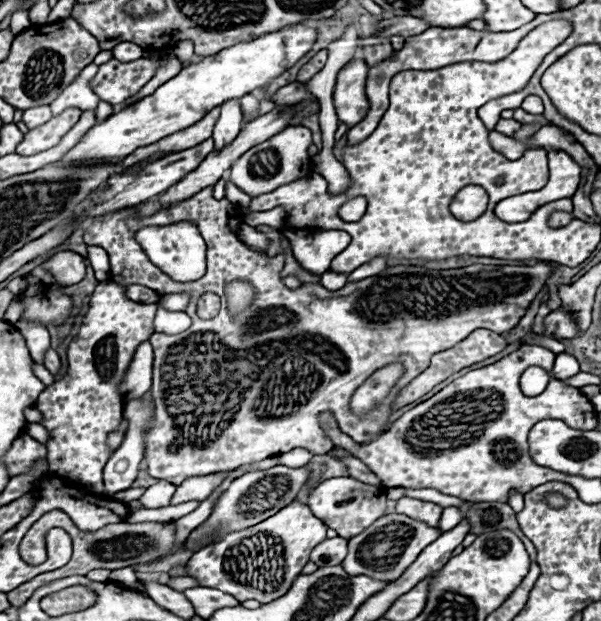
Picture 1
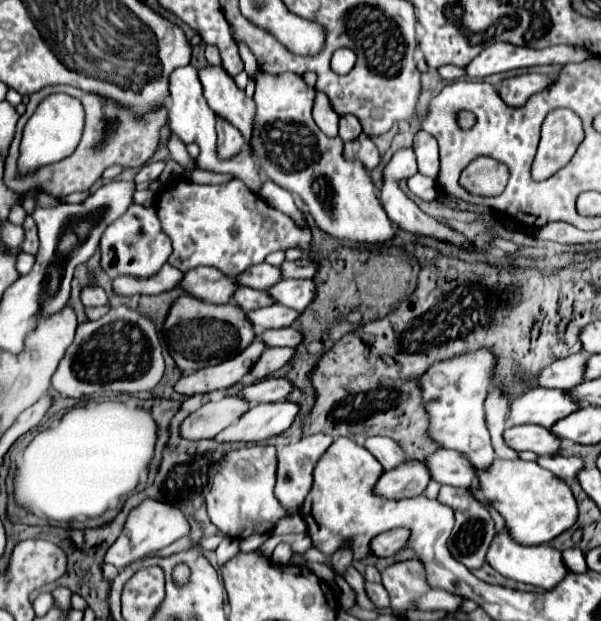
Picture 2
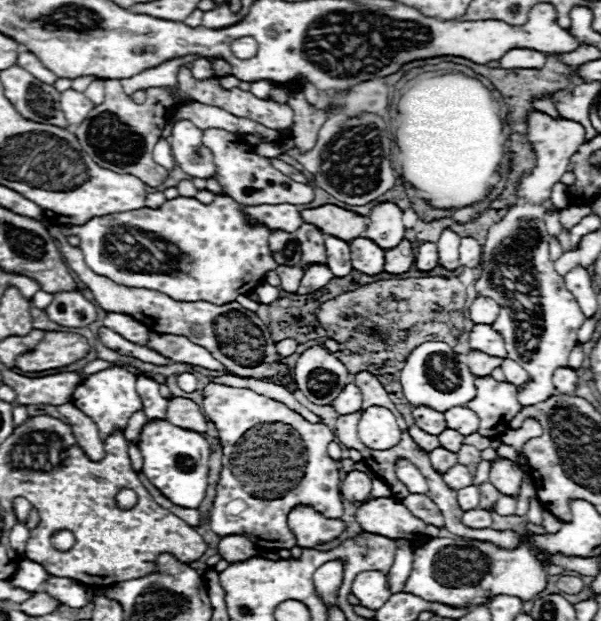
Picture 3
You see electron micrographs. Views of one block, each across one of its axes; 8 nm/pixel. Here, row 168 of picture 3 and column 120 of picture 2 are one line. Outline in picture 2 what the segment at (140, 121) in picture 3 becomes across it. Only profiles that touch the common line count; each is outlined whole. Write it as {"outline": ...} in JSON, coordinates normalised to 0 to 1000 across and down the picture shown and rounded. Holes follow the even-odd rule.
{"outline":[[[83,138],[83,142],[50,155],[50,164],[43,171],[43,184],[33,187],[33,193],[30,193],[27,219],[23,219],[23,229],[17,235],[17,248],[10,254],[7,293],[23,309],[47,309],[57,300],[67,300],[83,316],[110,316],[110,312],[120,312],[120,309],[140,309],[170,283],[170,277],[180,267],[190,267],[190,264],[206,267],[206,271],[236,267],[256,248],[256,242],[263,235],[266,206],[276,200],[276,193],[280,193],[280,180],[270,177],[270,184],[250,184],[250,190],[243,190],[243,196],[223,196],[223,190],[216,190],[216,184],[210,184],[210,177],[190,171],[190,164],[173,164],[160,151],[143,151],[140,145],[130,145],[130,142],[120,142],[120,138]],[[87,148],[110,148],[123,158],[130,158],[140,167],[140,177],[143,177],[140,222],[136,222],[130,242],[116,254],[106,254],[103,261],[93,261],[93,264],[70,267],[57,277],[47,277],[47,280],[33,280],[30,277],[30,245],[33,245],[37,206],[40,206],[43,193],[53,187],[53,180],[60,177],[60,171]]]}

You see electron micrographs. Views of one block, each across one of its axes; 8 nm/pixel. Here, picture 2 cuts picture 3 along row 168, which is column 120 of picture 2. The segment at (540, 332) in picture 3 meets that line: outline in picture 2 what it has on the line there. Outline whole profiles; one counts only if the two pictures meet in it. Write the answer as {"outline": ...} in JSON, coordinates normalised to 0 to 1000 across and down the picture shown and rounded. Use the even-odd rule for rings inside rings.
{"outline":[[[243,802],[240,808],[233,808],[210,834],[203,860],[196,863],[196,870],[180,882],[173,905],[190,908],[193,915],[206,915],[213,908],[220,908],[223,902],[243,895],[246,889],[266,886],[280,876],[286,876],[290,870],[313,863],[316,857],[316,844],[309,841],[309,831],[303,828],[303,821],[296,821],[293,815],[280,812],[280,808],[266,808],[266,805],[253,805]]]}

